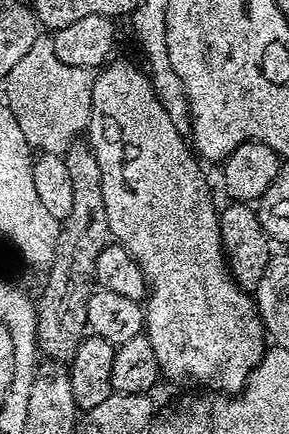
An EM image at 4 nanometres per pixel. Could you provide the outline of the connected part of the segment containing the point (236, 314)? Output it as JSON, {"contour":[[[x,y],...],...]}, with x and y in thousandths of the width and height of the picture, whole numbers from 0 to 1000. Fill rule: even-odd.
{"contour":[[[401,134],[381,150],[360,152],[329,173],[329,203],[315,226],[308,327],[318,346],[329,348],[336,376],[349,385],[363,488],[377,514],[381,548],[443,574],[474,606],[488,611],[509,643],[516,677],[498,700],[498,765],[543,820],[554,862],[571,873],[730,878],[768,903],[830,903],[851,889],[858,866],[869,864],[869,855],[893,841],[900,823],[924,804],[924,793],[917,793],[924,770],[910,740],[896,728],[893,710],[882,705],[879,687],[858,673],[830,668],[785,618],[782,597],[772,590],[772,567],[765,565],[758,482],[754,475],[744,477],[730,431],[692,385],[699,382],[692,369],[678,362],[637,309],[612,297],[609,283],[585,270],[581,256],[522,191],[519,175],[488,154],[481,159],[426,136],[408,136]]]}

